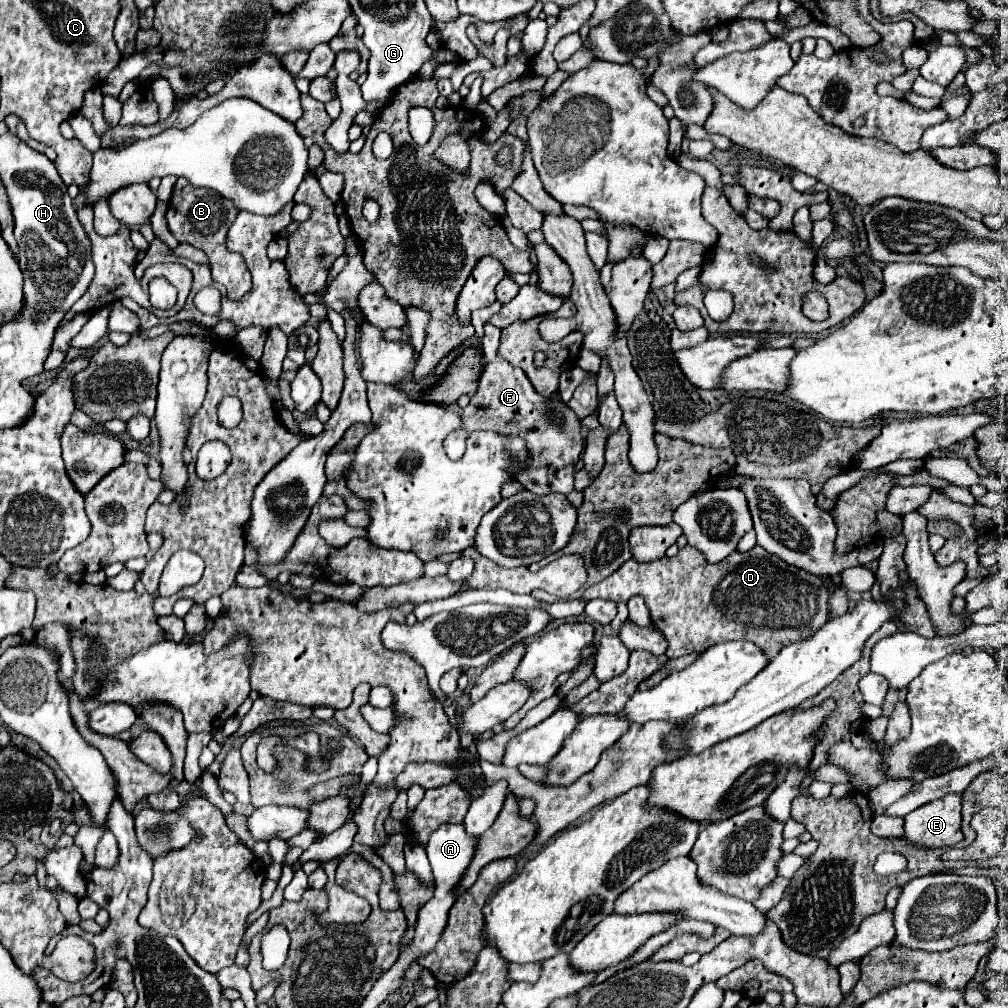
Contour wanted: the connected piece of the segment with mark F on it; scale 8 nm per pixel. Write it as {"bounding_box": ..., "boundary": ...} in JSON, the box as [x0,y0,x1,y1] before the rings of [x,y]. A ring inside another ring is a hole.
{"bounding_box":[443,324,585,496],"boundary":[[[485,324],[485,370],[479,378],[477,392],[461,412],[461,428],[451,432],[443,440],[443,448],[451,460],[459,460],[465,452],[465,440],[475,430],[497,432],[501,436],[519,436],[525,440],[531,464],[515,468],[515,480],[521,482],[525,490],[537,496],[553,492],[569,494],[573,490],[575,464],[579,462],[585,446],[581,418],[557,394],[551,394],[549,398],[539,396],[525,372],[517,366],[511,366],[505,358],[499,356],[499,336],[499,328]]]}

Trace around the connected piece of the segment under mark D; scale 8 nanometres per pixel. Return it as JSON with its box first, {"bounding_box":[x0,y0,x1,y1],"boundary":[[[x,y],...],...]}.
{"bounding_box":[585,546,833,658],"boundary":[[[685,546],[673,558],[663,556],[659,560],[643,562],[643,564],[633,558],[627,560],[603,582],[589,586],[585,590],[585,600],[607,598],[613,602],[621,602],[641,594],[645,598],[647,608],[651,610],[655,628],[661,630],[669,642],[669,648],[665,652],[667,658],[679,658],[691,652],[703,652],[713,644],[727,642],[727,640],[753,642],[763,650],[763,654],[767,654],[767,658],[775,658],[789,642],[805,640],[829,620],[827,598],[831,596],[831,592],[833,592],[831,578],[817,578],[817,576],[811,576],[809,572],[783,564],[777,556],[771,556],[761,546],[755,546],[745,554],[733,552],[719,564],[707,562],[699,550]]]}

